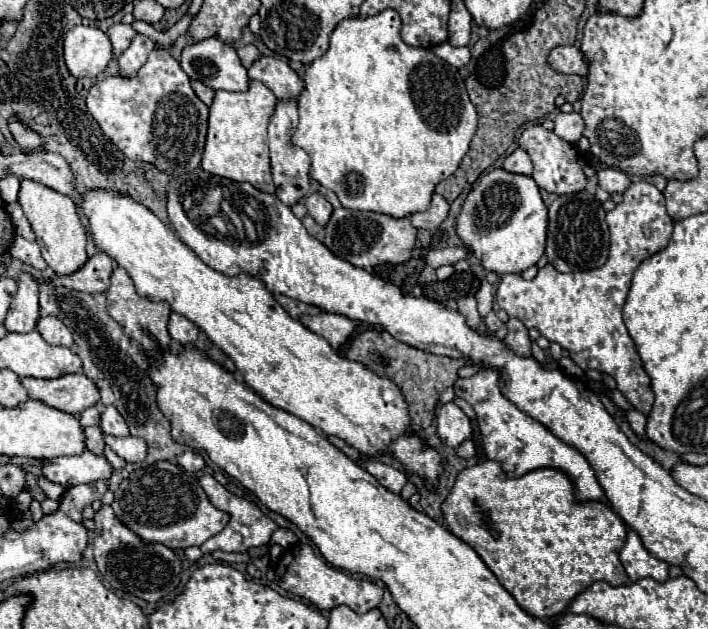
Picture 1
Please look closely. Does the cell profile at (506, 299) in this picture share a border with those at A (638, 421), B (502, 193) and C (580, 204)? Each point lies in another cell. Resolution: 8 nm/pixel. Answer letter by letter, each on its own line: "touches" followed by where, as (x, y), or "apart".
A: touches (641, 412)
B: touches (510, 273)
C: touches (594, 267)

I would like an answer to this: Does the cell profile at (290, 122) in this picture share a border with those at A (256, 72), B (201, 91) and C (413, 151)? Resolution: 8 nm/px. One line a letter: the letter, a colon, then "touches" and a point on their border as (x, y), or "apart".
A: touches (287, 100)
B: apart
C: touches (299, 146)

